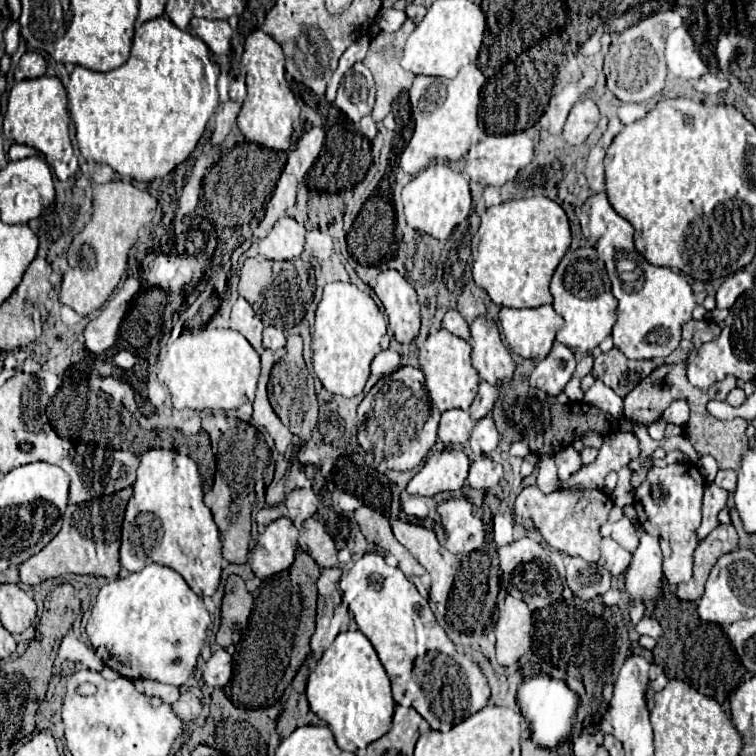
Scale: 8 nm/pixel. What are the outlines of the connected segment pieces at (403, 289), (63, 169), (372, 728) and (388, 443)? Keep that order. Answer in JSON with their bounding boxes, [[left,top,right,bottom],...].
[[373,271,419,345],[3,77,77,181],[307,631,395,751],[357,367,441,471]]

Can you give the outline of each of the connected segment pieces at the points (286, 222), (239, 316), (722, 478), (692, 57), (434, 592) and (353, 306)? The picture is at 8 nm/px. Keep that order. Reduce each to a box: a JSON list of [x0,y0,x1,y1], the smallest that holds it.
[[259,217,305,261],[231,297,263,351],[715,469,737,493],[665,27,707,79],[393,521,461,603],[313,283,389,397]]

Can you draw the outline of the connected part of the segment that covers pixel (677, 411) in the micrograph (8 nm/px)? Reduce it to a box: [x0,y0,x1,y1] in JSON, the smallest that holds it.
[662,401,689,427]

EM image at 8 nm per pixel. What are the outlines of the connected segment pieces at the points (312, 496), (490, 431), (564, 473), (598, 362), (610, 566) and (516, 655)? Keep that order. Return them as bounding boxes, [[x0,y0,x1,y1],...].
[[283,489,320,527],[469,417,499,455],[555,447,583,481],[593,349,643,397],[601,539,631,575],[495,597,531,665]]

